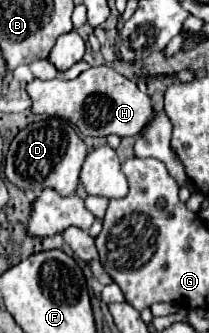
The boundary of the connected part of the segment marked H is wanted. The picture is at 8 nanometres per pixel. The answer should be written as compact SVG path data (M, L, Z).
M100 65L90 67L80 73L76 79L66 81L54 77L50 81L30 81L28 95L32 99L32 111L36 115L54 115L76 125L82 135L90 137L134 137L140 135L142 129L152 121L154 105L152 99L138 89L138 85L124 75L116 73L112 67Z

